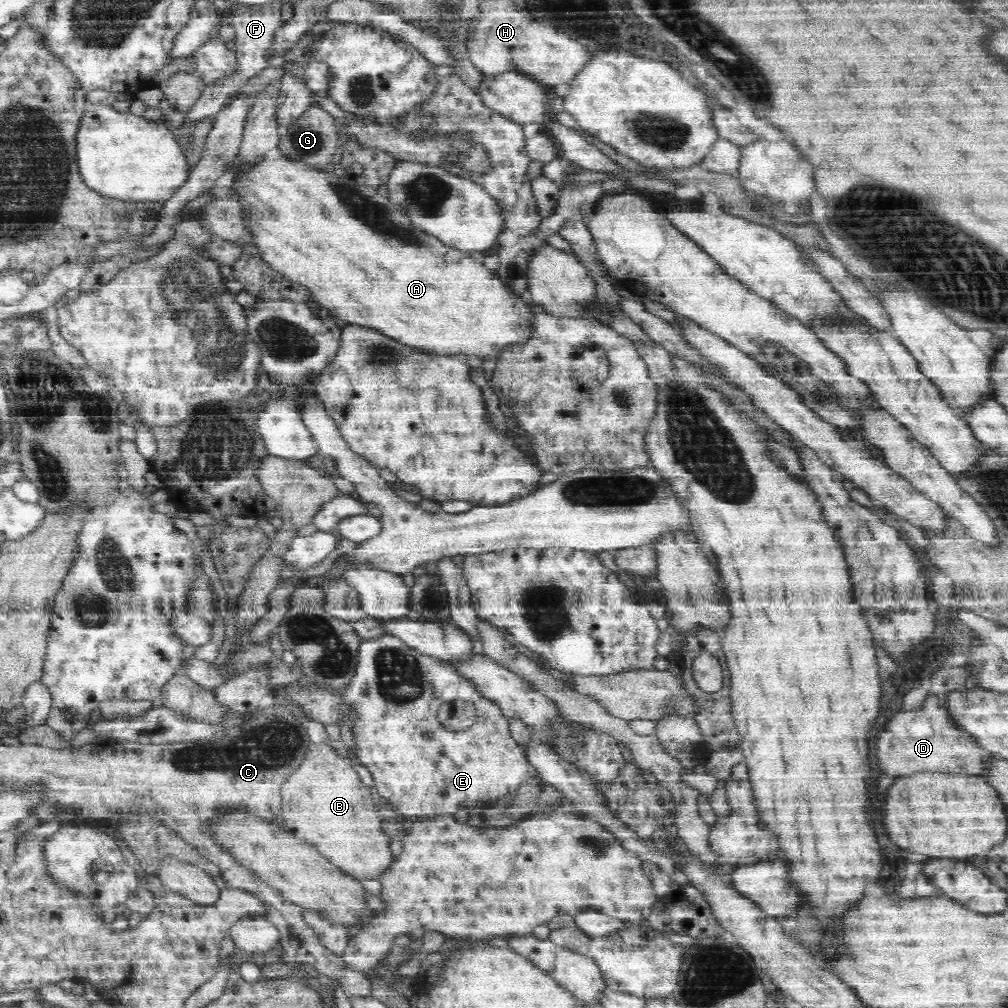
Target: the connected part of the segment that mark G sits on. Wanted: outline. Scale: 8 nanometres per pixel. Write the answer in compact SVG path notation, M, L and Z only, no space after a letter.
M312 104L292 126L288 126L287 132L279 140L278 147L286 161L302 163L314 171L323 172L332 164L332 155L338 140L340 138L332 115L318 105Z

